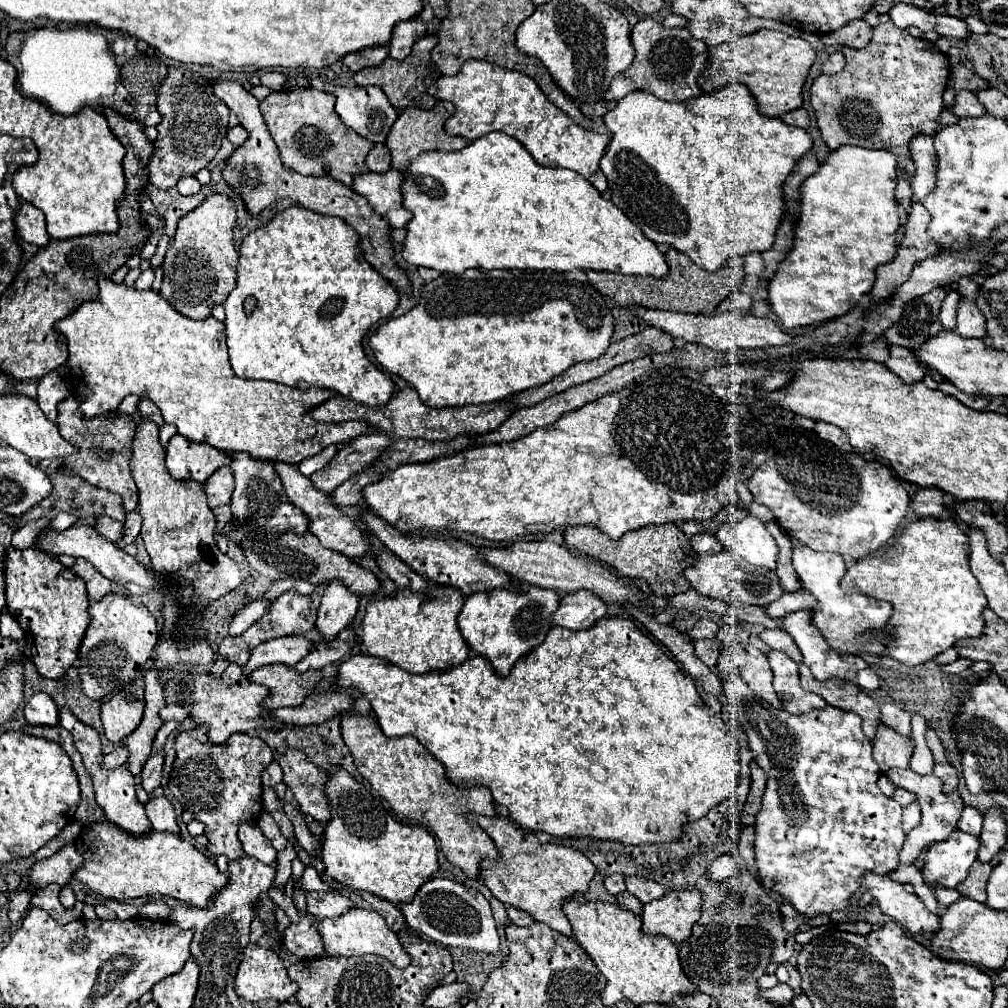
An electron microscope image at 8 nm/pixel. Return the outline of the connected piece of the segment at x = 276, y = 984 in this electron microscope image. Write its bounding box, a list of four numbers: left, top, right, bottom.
[235,943,297,1001]

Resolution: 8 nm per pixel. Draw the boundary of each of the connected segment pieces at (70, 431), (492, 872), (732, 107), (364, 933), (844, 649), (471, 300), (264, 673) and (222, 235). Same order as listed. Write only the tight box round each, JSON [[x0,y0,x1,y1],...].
[[57,395,139,513],[471,815,595,937],[599,83,813,271],[317,907,409,967],[791,537,891,655],[369,269,615,407],[251,665,321,711],[161,195,237,319]]

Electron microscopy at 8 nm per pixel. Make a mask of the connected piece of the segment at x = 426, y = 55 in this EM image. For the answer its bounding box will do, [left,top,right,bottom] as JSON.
[355,37,441,109]

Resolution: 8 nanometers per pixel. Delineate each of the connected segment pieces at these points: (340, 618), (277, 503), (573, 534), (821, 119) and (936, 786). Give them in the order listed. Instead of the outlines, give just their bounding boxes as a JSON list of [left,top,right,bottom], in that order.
[[317,579,359,641],[227,453,309,535],[565,523,697,597],[811,15,949,169],[887,769,963,865]]

